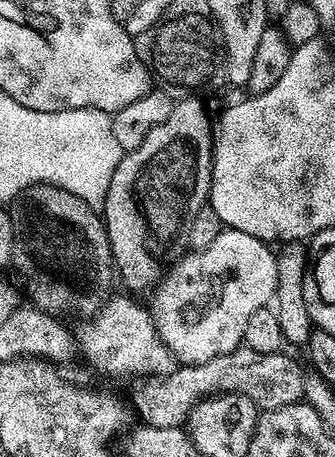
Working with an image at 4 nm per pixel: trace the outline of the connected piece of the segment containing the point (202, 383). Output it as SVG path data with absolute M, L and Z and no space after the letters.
M243 346L230 354L210 358L201 364L180 364L165 376L150 376L139 381L140 416L144 424L178 428L187 421L188 413L197 401L205 396L223 392L237 392L250 398L258 409L281 408L299 404L305 399L304 391L308 380L300 364L283 351L274 354L258 354Z

